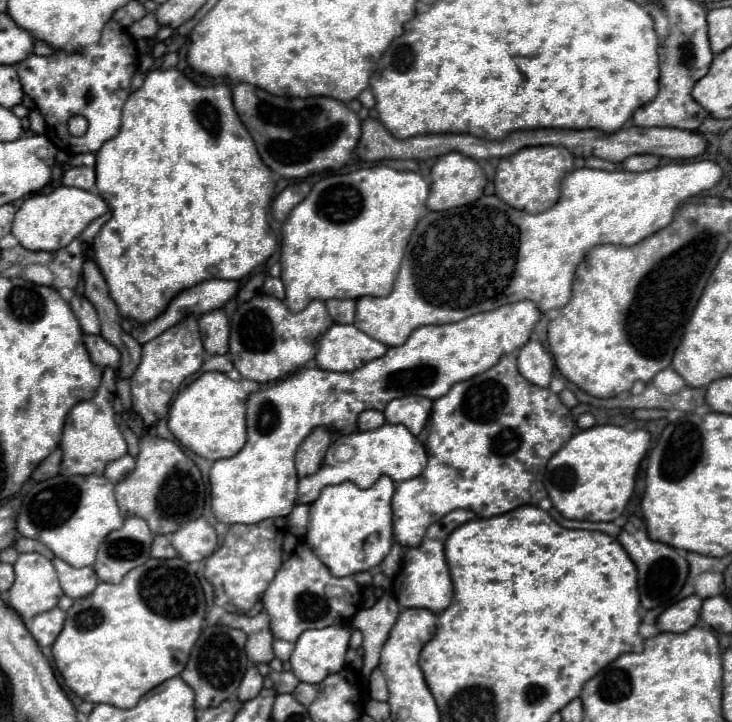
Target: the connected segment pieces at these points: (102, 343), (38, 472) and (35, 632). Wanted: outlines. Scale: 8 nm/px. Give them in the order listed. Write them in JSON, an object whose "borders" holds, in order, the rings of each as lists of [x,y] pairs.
{"borders":[[[[86,334],[84,336],[84,344],[90,352],[90,358],[94,364],[106,368],[106,366],[112,366],[114,370],[118,368],[118,362],[120,362],[120,352],[116,350],[116,346],[108,344],[102,336],[94,336],[94,334]]],[[[56,448],[56,450],[34,470],[32,478],[34,478],[34,480],[48,480],[48,478],[56,476],[58,470],[60,470],[60,462],[62,462],[62,450]]],[[[56,606],[56,608],[32,618],[30,634],[38,642],[38,646],[52,646],[52,642],[60,634],[60,628],[64,626],[64,616],[66,616],[66,612]]]]}

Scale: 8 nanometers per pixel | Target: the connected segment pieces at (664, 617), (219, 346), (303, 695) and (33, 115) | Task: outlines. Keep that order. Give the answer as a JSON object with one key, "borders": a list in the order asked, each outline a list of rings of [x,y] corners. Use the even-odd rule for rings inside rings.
{"borders":[[[[692,594],[680,600],[678,604],[670,606],[664,614],[660,614],[658,628],[666,632],[686,632],[698,624],[700,608],[702,608],[702,598]]],[[[220,308],[220,310],[212,310],[208,314],[202,314],[198,318],[198,324],[200,324],[204,348],[208,350],[208,354],[226,354],[230,324],[228,324],[224,310]]],[[[300,682],[292,694],[296,696],[296,700],[298,700],[300,704],[310,706],[310,704],[312,704],[312,700],[316,698],[316,688],[318,688],[316,684],[306,684],[306,682]]],[[[32,110],[28,118],[30,118],[32,132],[36,132],[36,134],[44,134],[46,132],[46,122],[44,122],[44,118],[42,118],[42,114],[38,110]]]]}

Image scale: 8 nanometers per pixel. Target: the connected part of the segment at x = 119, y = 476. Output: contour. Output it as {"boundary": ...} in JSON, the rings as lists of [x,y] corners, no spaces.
{"boundary":[[[124,454],[122,458],[118,458],[106,466],[104,476],[116,484],[116,480],[124,480],[124,476],[128,476],[128,472],[132,472],[134,464],[136,464],[134,458],[130,454]]]}

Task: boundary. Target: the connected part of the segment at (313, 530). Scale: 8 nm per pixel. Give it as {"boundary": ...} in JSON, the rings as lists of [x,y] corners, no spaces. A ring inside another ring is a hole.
{"boundary":[[[380,476],[374,486],[360,490],[354,482],[326,486],[316,502],[310,504],[306,544],[328,564],[334,576],[352,576],[378,566],[392,548],[392,508],[394,482]]]}

